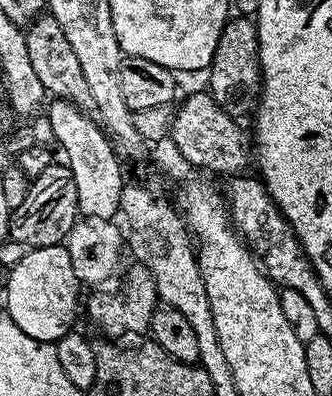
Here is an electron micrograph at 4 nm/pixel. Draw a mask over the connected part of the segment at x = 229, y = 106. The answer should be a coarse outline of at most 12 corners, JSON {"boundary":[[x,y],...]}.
{"boundary":[[231,17],[209,66],[209,94],[250,116],[261,90],[259,29]]}

